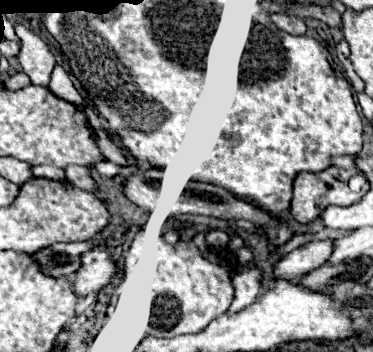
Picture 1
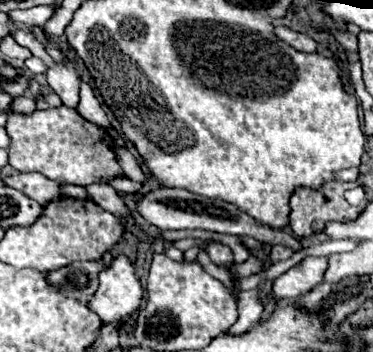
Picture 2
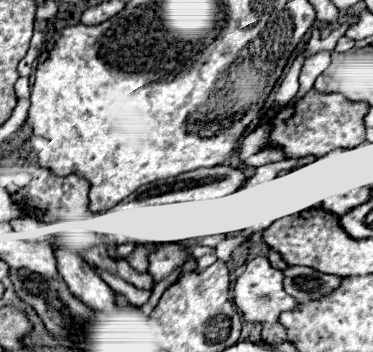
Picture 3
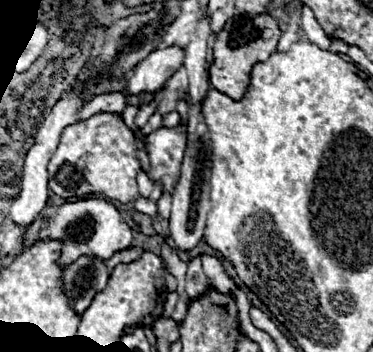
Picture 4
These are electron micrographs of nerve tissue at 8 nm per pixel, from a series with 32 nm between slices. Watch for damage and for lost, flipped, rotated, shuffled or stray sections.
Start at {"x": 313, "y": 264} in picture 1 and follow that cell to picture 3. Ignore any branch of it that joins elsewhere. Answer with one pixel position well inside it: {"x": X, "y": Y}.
{"x": 79, "y": 279}

